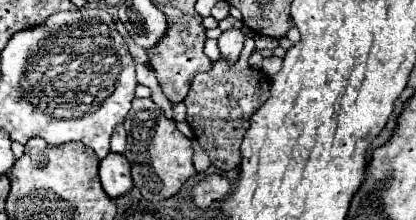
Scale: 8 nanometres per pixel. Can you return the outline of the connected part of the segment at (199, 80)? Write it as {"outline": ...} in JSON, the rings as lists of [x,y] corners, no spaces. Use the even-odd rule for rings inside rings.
{"outline":[[[254,42],[244,44],[240,60],[236,60],[234,64],[220,56],[212,64],[210,72],[194,76],[190,92],[184,100],[188,108],[186,120],[196,140],[208,152],[212,164],[222,172],[230,172],[232,168],[240,166],[240,144],[244,132],[248,130],[250,116],[270,98],[270,76],[264,70],[250,68],[248,64],[252,50]]]}

